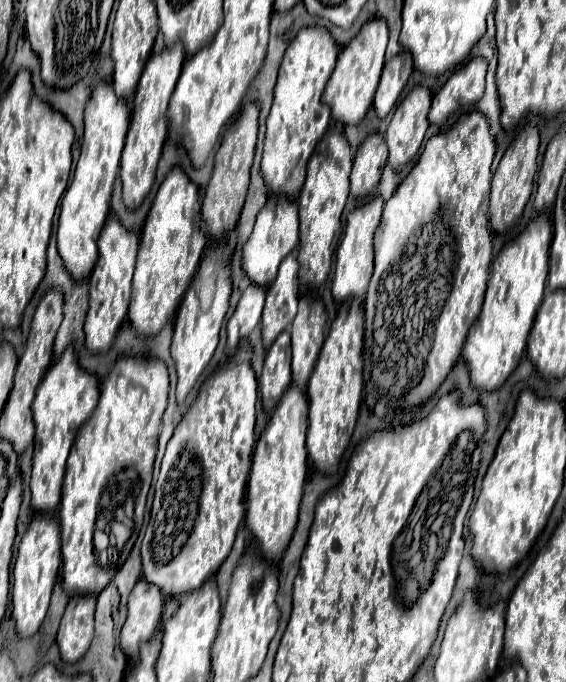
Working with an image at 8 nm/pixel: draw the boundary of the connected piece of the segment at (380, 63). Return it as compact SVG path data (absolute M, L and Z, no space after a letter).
M376 18L376 20L366 22L362 26L362 30L358 32L358 36L346 48L342 48L342 52L338 56L338 64L322 94L322 100L330 106L332 118L338 124L342 124L342 126L360 124L362 118L366 116L368 108L372 106L374 94L376 94L376 88L380 82L380 74L384 68L386 44L388 44L388 26L384 20Z

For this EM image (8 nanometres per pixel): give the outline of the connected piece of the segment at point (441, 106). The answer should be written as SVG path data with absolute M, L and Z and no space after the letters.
M472 58L468 64L464 64L450 76L450 80L442 86L442 90L432 100L432 108L428 114L430 124L440 126L460 106L474 104L482 98L486 66L488 62L484 58Z

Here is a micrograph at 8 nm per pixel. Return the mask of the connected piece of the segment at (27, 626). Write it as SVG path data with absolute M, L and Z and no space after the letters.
M36 514L34 520L30 522L18 550L18 558L14 564L14 588L12 588L12 618L16 620L16 630L22 638L30 638L38 632L48 604L50 604L50 594L54 588L54 582L58 578L62 554L60 554L60 528L56 520Z

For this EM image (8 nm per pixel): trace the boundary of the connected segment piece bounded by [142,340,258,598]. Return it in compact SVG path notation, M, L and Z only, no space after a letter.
M240 342L236 356L222 370L206 378L196 402L190 406L168 442L156 482L150 524L142 542L144 580L156 584L166 598L188 594L218 572L220 564L232 550L238 524L244 518L244 488L252 464L258 398L258 380L250 366L250 354L248 342Z

